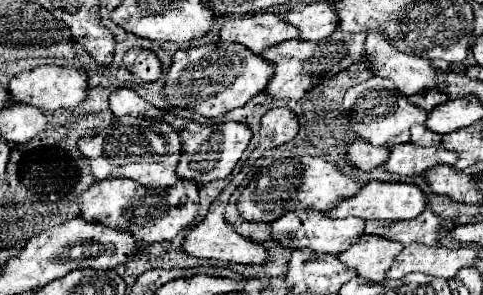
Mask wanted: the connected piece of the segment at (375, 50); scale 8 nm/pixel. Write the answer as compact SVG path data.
M368 34L364 44L366 66L374 76L392 80L402 94L414 94L426 88L434 88L434 76L444 74L434 70L430 60L420 56L406 56L398 52L382 34Z

